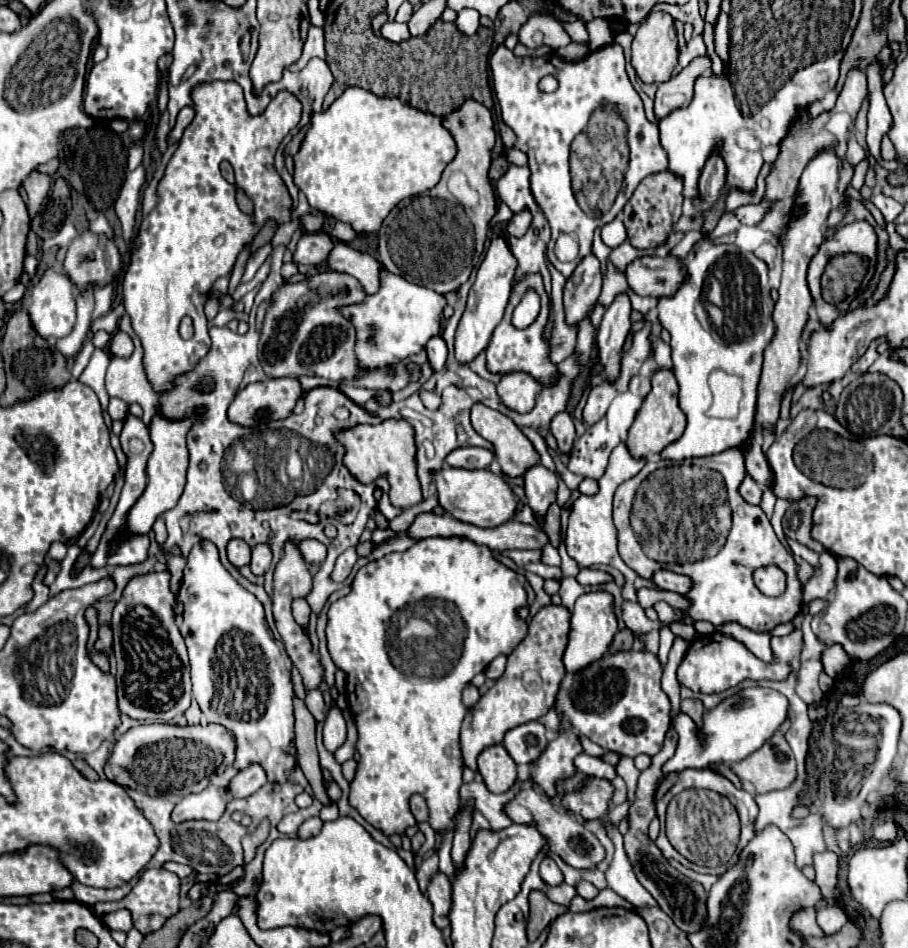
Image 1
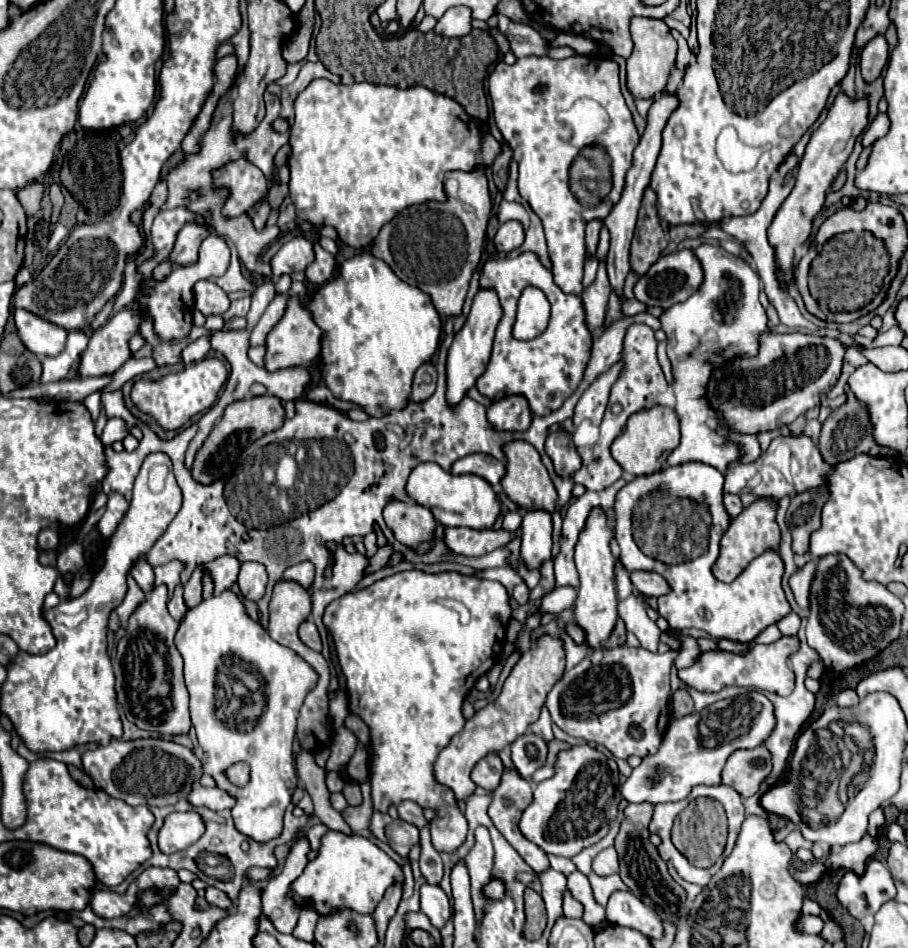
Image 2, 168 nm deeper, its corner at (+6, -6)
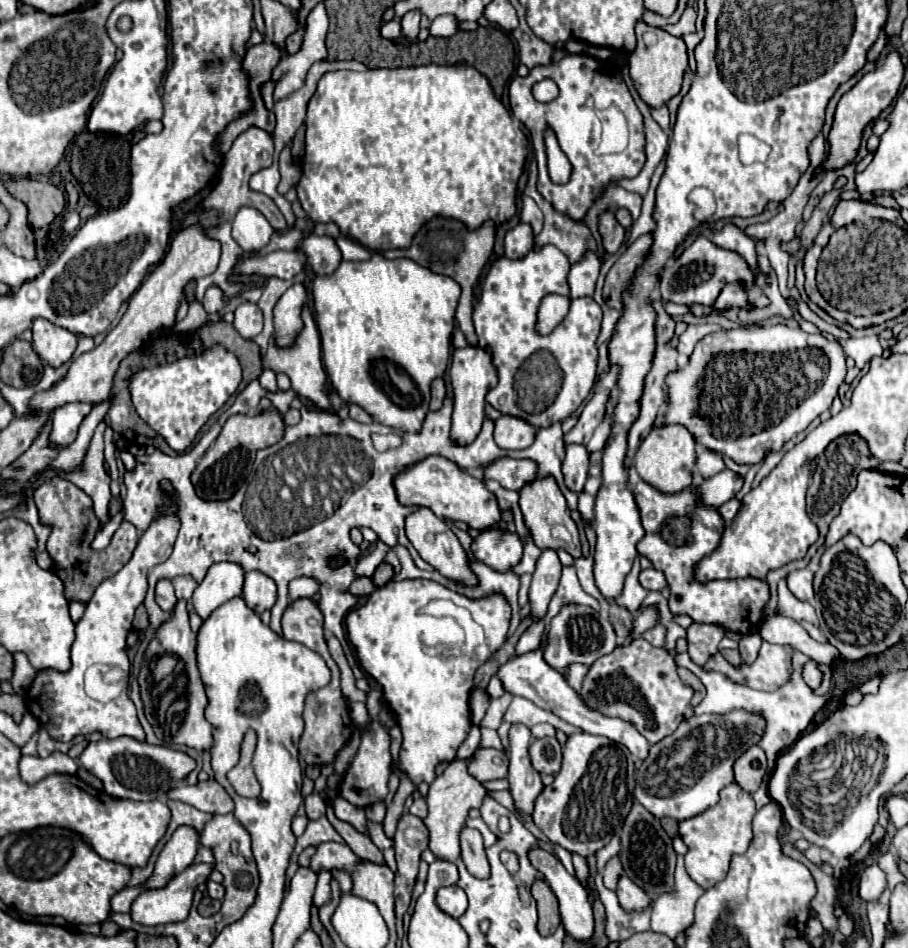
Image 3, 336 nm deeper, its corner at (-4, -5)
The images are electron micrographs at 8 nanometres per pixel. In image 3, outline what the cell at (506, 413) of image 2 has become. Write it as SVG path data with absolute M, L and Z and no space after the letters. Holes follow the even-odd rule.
M502 414L496 420L494 440L500 448L528 448L534 442L536 428L522 418Z

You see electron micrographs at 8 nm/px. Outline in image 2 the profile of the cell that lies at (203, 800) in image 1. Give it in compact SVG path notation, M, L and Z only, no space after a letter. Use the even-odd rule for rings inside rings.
M170 813L158 833L158 847L162 853L184 851L196 843L204 833L204 821L198 813Z

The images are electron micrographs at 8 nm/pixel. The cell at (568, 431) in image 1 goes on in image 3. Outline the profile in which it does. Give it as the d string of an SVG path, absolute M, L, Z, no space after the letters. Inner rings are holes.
M568 444L566 446L566 456L562 460L562 472L564 472L564 482L570 490L582 492L586 478L588 478L588 450L582 444Z

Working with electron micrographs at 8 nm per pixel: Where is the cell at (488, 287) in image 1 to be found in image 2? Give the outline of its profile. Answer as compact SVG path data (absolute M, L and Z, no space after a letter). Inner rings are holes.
M480 289L474 297L472 311L466 319L466 325L462 327L462 331L456 333L456 337L452 341L452 347L448 351L448 365L446 365L448 391L446 391L446 399L448 399L450 407L456 407L468 395L468 391L476 385L476 379L482 375L482 371L486 371L486 363L490 361L494 331L498 327L500 317L502 317L502 307L498 303L496 291Z

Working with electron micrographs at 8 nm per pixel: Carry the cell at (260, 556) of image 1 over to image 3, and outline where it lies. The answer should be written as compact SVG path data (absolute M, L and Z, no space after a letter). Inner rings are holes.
M258 570L246 572L242 598L256 614L262 614L264 610L270 610L276 602L276 584L272 582L272 578Z

